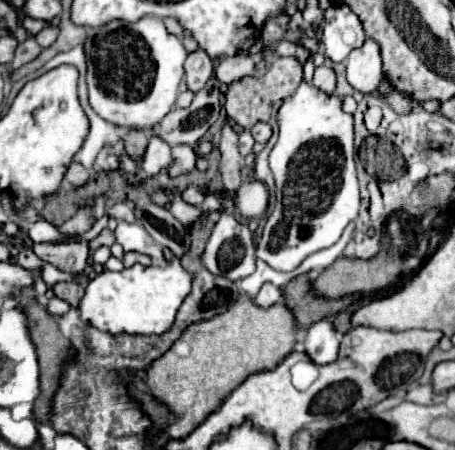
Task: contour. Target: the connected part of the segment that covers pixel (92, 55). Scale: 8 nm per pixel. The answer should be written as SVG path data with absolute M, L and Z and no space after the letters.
M144 16L134 24L112 20L100 26L98 32L100 34L96 34L96 42L84 42L84 52L88 62L86 82L88 82L90 106L98 116L122 128L138 128L138 130L154 128L172 110L174 100L178 96L178 86L184 76L184 60L188 54L180 38L170 34L164 22L154 16Z

